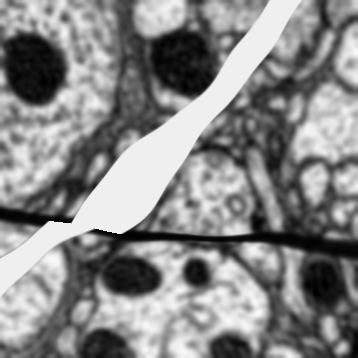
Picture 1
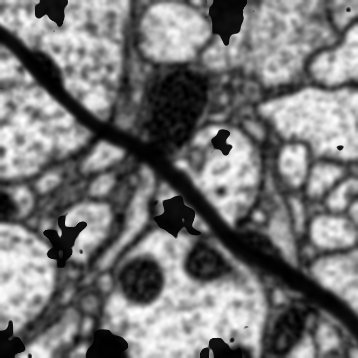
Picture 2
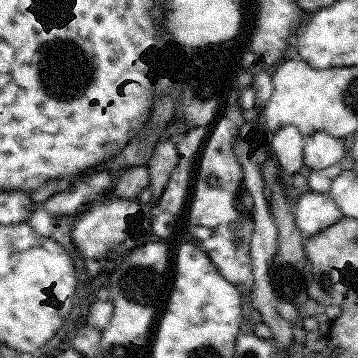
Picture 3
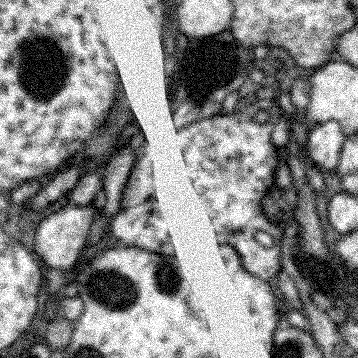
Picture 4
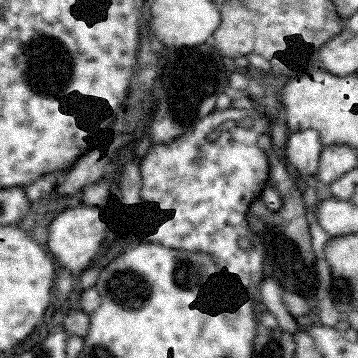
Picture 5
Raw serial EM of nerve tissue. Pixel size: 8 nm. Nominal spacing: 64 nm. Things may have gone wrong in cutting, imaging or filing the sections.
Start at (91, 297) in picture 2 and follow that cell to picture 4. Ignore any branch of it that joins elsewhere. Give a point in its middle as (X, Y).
(58, 337)

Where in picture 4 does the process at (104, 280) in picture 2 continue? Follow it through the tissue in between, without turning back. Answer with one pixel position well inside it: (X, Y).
(73, 308)

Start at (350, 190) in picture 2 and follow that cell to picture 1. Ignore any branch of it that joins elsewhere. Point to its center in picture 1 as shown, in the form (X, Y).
(340, 210)

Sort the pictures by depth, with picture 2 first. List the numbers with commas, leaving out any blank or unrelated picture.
2, 5, 4, 3, 1

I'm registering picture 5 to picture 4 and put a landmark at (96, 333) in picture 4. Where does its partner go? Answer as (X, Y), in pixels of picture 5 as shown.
(108, 329)

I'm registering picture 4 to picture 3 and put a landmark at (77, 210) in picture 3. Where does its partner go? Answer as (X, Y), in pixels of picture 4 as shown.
(44, 212)

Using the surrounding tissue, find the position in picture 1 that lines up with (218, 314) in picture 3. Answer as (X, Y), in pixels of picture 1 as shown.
(246, 312)

